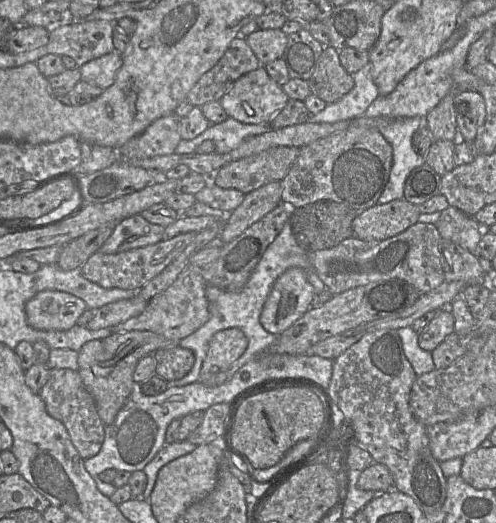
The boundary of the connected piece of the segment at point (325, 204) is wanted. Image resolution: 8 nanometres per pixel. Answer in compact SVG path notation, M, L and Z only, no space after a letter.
M319 200L299 208L290 209L291 231L297 244L308 252L329 249L354 236L352 222L358 212L342 203Z

